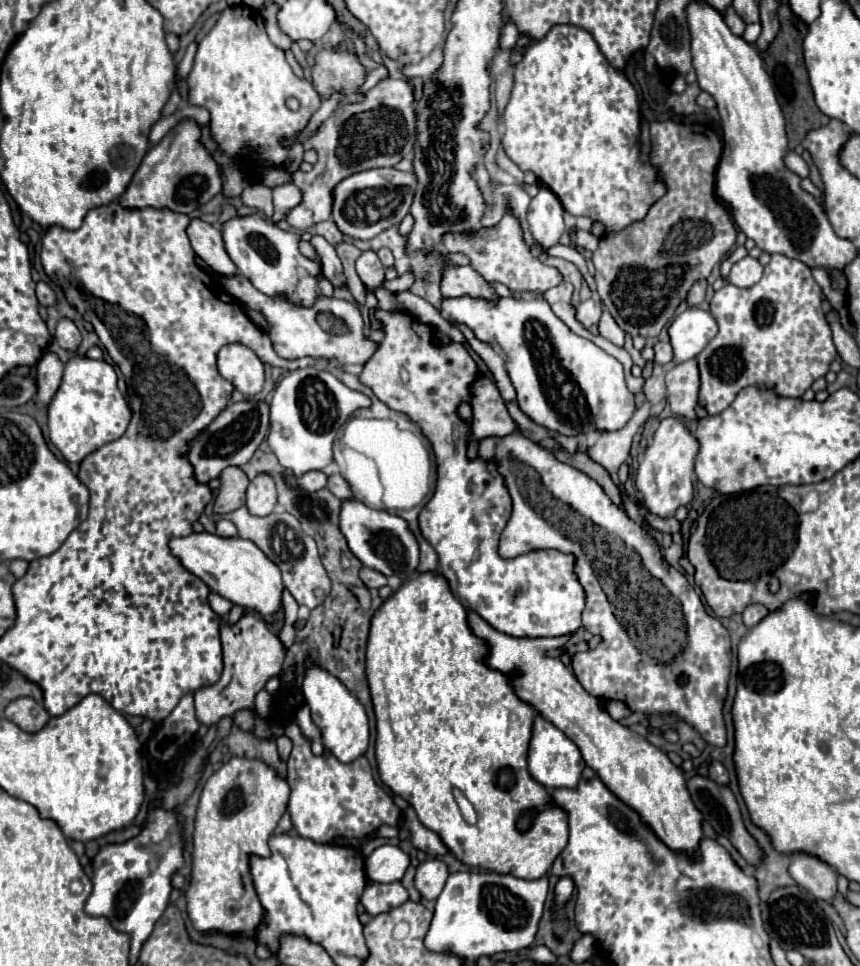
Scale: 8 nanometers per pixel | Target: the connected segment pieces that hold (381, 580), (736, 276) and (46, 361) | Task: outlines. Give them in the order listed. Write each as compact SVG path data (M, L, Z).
M362 567L362 569L360 569L360 579L362 579L362 583L364 583L368 589L380 589L380 587L386 585L386 577L384 577L382 573L370 569L370 567Z
M746 255L744 259L732 265L728 281L736 287L752 287L762 279L762 273L764 273L764 265L758 259Z
M46 351L44 357L38 361L38 367L36 367L36 377L38 377L36 399L38 399L38 405L42 405L42 407L50 405L52 397L56 395L56 389L60 387L62 373L64 373L64 365L60 363L60 359L54 353Z

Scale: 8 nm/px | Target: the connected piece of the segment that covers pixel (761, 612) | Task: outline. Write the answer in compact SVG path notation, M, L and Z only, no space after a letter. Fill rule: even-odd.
M750 605L750 607L744 611L744 625L750 629L750 627L758 625L766 615L768 615L768 611L766 611L762 605Z

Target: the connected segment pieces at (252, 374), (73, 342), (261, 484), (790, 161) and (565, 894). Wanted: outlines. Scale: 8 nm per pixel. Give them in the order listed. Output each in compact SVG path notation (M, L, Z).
M242 343L224 345L218 351L218 371L248 397L262 391L264 363L250 347Z
M62 319L58 323L54 337L58 339L58 345L62 349L68 349L68 351L76 351L80 347L80 341L82 341L78 327L70 319Z
M258 473L246 491L246 507L252 515L264 517L274 511L276 505L276 485L272 475L268 473Z
M790 151L788 157L784 157L784 163L788 165L788 169L792 169L794 173L798 173L800 177L808 177L810 175L806 161L798 153L794 153L794 151Z
M562 877L556 885L556 905L564 905L570 899L572 889L574 889L574 881L570 877Z

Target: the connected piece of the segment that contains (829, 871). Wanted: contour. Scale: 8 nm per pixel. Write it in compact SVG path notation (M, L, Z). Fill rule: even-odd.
M796 853L796 855L792 855L792 863L790 863L788 871L798 885L808 889L808 893L812 893L820 901L826 901L832 905L832 901L838 893L838 887L836 887L838 875L830 865L826 865L824 861L812 857L812 855Z

